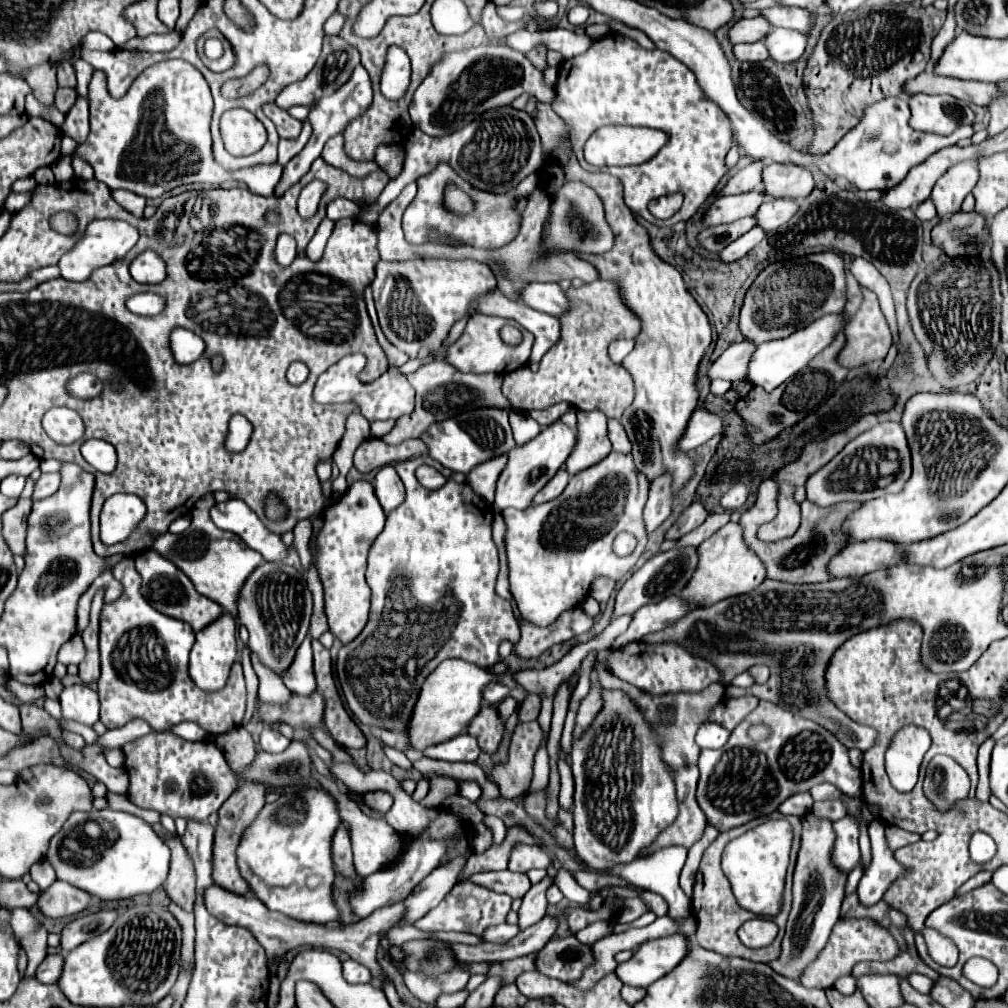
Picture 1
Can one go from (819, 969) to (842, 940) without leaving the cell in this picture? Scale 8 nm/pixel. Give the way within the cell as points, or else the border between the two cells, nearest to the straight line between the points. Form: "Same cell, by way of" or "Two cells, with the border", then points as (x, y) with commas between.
Same cell, by way of (833, 957)

